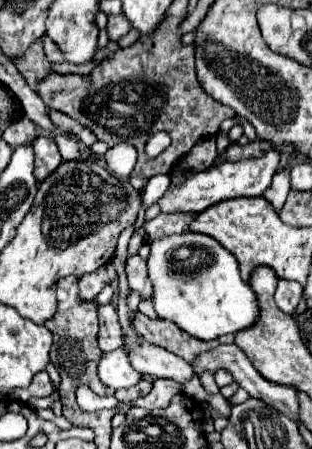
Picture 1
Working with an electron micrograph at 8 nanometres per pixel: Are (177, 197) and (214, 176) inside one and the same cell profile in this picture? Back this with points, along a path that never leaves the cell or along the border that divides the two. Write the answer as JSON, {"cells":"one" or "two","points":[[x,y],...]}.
{"cells":"one","points":[[191,188]]}

